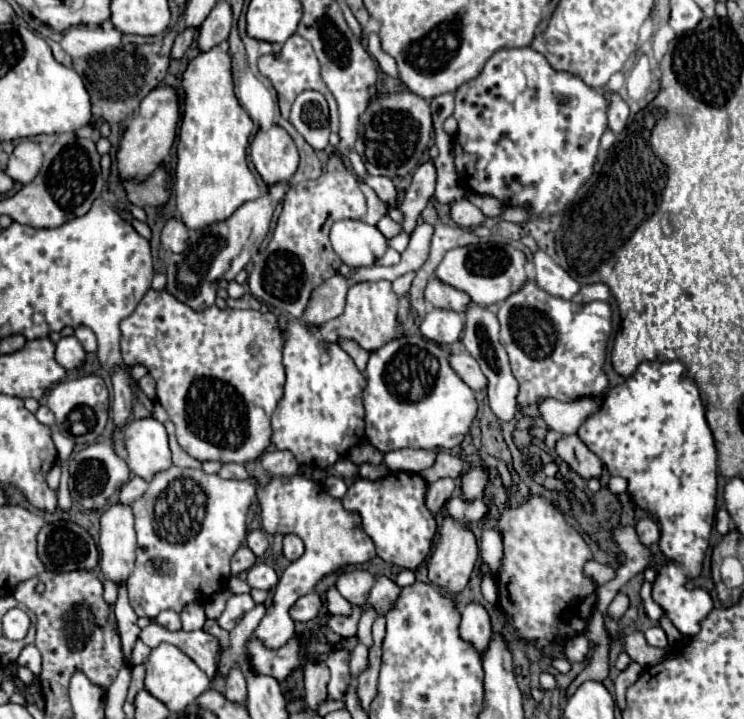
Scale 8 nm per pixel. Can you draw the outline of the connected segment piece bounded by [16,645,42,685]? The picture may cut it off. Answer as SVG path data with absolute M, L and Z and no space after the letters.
M26 645L16 661L18 665L22 667L28 667L32 673L34 673L34 683L38 685L38 677L40 677L40 671L42 671L42 657L40 657L40 651L34 647L34 645Z

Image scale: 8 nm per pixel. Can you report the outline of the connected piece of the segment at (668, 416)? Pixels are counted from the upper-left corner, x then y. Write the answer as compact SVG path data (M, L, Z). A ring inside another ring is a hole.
M680 361L642 363L628 381L616 385L606 393L602 407L594 415L590 415L578 429L578 437L586 443L590 451L594 451L602 459L610 475L620 475L628 479L628 489L634 495L636 505L658 517L662 533L660 549L668 559L676 561L676 565L666 565L666 569L660 569L652 587L652 597L668 613L678 631L686 637L692 637L694 633L698 633L698 621L702 621L702 617L706 617L706 613L710 613L710 609L714 607L710 595L688 593L684 583L688 577L698 577L702 569L704 553L708 549L712 533L714 513L717 510L718 475L716 445L712 431L706 423L704 405L694 379L688 375L686 367Z

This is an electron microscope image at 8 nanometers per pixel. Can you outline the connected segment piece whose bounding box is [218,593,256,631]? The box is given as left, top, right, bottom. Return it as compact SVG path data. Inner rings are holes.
M250 593L232 595L232 597L228 599L228 603L226 603L224 613L218 617L218 625L220 625L222 629L226 629L226 631L234 629L236 623L240 621L240 617L242 617L244 613L248 613L250 609L254 609L254 605L256 605L256 603L254 603L254 599L250 597Z

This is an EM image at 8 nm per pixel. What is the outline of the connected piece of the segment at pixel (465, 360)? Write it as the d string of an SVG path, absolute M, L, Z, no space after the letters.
M450 353L448 361L452 365L452 369L458 373L458 377L474 391L486 387L486 377L480 371L480 365L474 361L474 357L470 357L468 353Z

